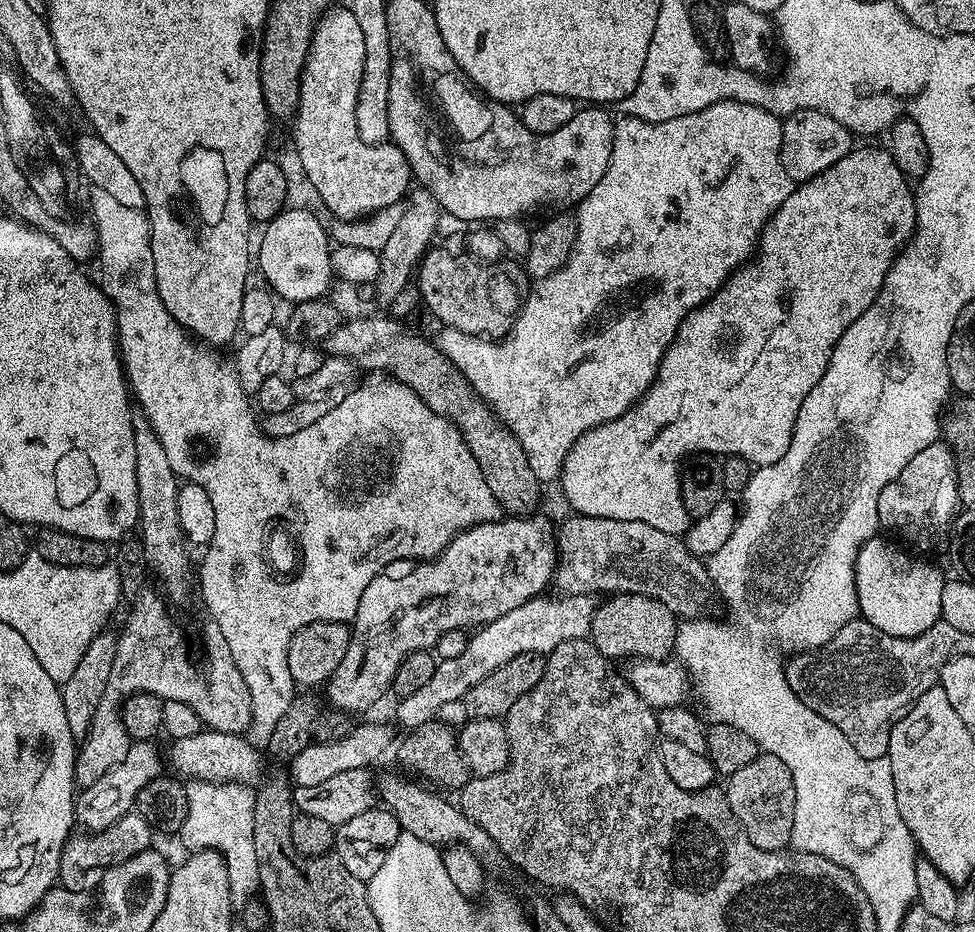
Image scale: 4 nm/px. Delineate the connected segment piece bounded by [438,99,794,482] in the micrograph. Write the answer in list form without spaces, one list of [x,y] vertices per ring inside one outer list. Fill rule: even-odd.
[[[714,100],[702,110],[697,112],[684,112],[678,118],[670,118],[666,122],[646,122],[639,120],[633,116],[624,116],[615,121],[616,129],[614,130],[614,146],[610,154],[610,166],[606,166],[606,174],[602,174],[602,178],[598,181],[598,186],[594,186],[594,190],[590,190],[590,194],[586,199],[581,200],[574,212],[576,221],[576,240],[572,243],[572,253],[568,255],[568,261],[562,265],[557,272],[551,272],[549,276],[543,277],[542,284],[544,289],[541,290],[540,296],[525,295],[522,300],[522,307],[517,311],[514,319],[511,321],[512,329],[508,332],[508,340],[500,340],[495,344],[494,341],[488,340],[484,336],[473,336],[458,328],[441,327],[440,340],[438,339],[438,347],[442,354],[446,356],[468,380],[468,385],[480,395],[489,408],[495,412],[497,418],[506,425],[510,431],[518,438],[518,442],[522,446],[522,450],[526,454],[526,458],[530,462],[530,470],[534,470],[534,474],[542,482],[548,480],[555,481],[560,475],[560,467],[564,465],[566,454],[574,446],[574,442],[578,438],[582,438],[582,434],[586,434],[586,430],[597,428],[599,424],[610,422],[614,418],[618,418],[623,412],[627,412],[645,392],[648,391],[650,385],[656,380],[656,371],[660,368],[662,358],[666,354],[666,350],[671,346],[673,338],[676,337],[676,330],[680,327],[680,323],[684,320],[689,312],[693,312],[699,304],[703,304],[705,300],[710,299],[723,284],[728,283],[728,277],[736,271],[742,264],[747,264],[750,257],[757,251],[760,231],[768,224],[768,220],[782,206],[782,202],[786,202],[786,198],[790,198],[794,182],[786,174],[786,170],[782,170],[782,158],[780,157],[780,147],[782,146],[782,120],[781,117],[774,115],[773,112],[767,112],[764,108],[759,108],[753,104],[747,104],[741,100]]]

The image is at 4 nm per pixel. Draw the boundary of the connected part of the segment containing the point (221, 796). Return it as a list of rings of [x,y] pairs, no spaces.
[[[194,780],[187,785],[186,822],[180,827],[178,839],[192,852],[219,852],[226,862],[233,905],[244,904],[260,887],[258,858],[254,854],[255,791],[240,782]]]

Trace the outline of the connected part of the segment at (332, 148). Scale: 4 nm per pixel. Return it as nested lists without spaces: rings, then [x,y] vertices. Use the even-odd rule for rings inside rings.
[[[333,6],[321,16],[320,21],[316,24],[316,29],[312,31],[312,41],[310,42],[310,50],[308,56],[304,59],[304,69],[302,70],[302,78],[300,79],[300,101],[298,102],[298,110],[294,117],[294,125],[296,124],[296,141],[294,147],[298,155],[302,158],[303,169],[310,176],[310,181],[314,182],[315,189],[321,195],[323,207],[327,209],[332,216],[338,212],[344,213],[352,220],[359,220],[368,217],[376,210],[382,210],[383,207],[390,206],[391,203],[403,201],[406,193],[409,191],[410,183],[413,179],[412,167],[408,164],[408,159],[402,154],[402,150],[397,144],[385,142],[383,144],[367,144],[362,142],[362,138],[358,138],[358,126],[356,125],[356,107],[358,106],[358,86],[362,84],[362,66],[366,58],[366,41],[363,38],[362,30],[358,26],[358,18],[354,18],[351,7]]]

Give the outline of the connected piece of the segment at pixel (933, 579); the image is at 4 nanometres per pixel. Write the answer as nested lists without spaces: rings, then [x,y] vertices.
[[[877,534],[860,547],[856,556],[856,597],[860,603],[859,615],[869,620],[874,626],[878,626],[880,632],[891,636],[917,636],[930,626],[934,626],[940,619],[942,610],[942,590],[944,589],[945,577],[940,577],[940,572],[932,564],[927,564],[927,559],[917,558],[911,551],[903,547],[895,548],[891,539]]]

